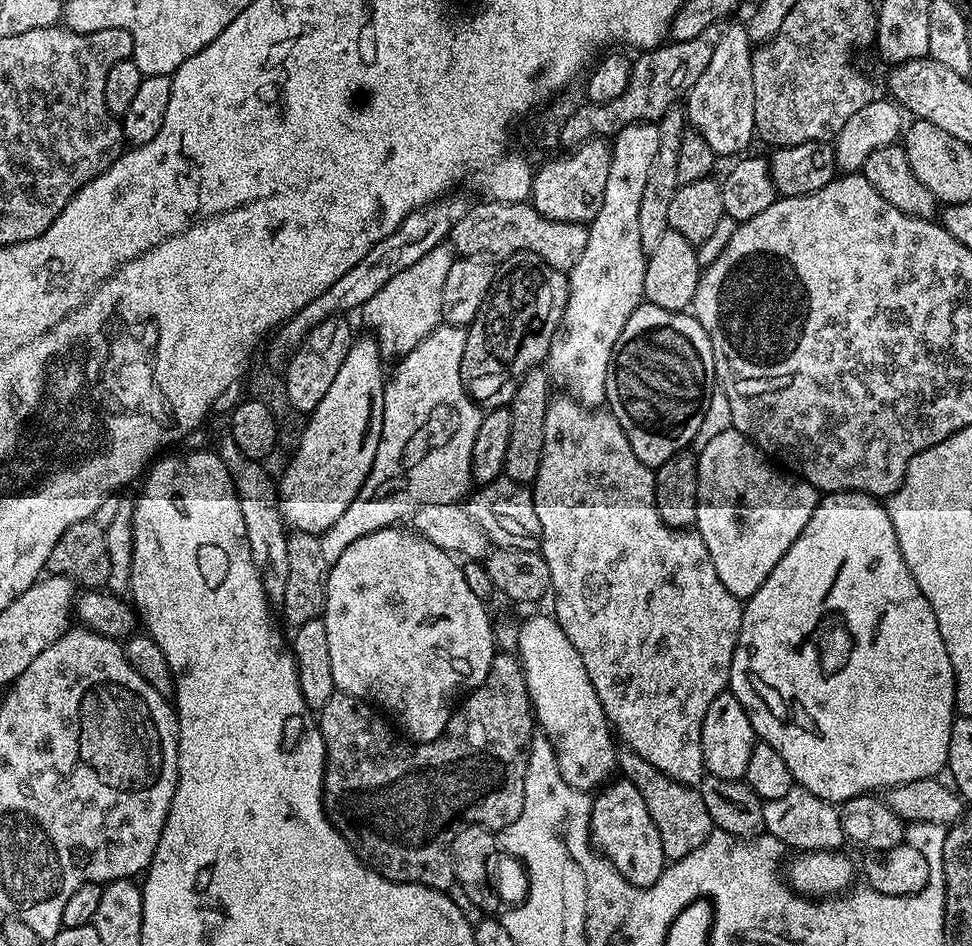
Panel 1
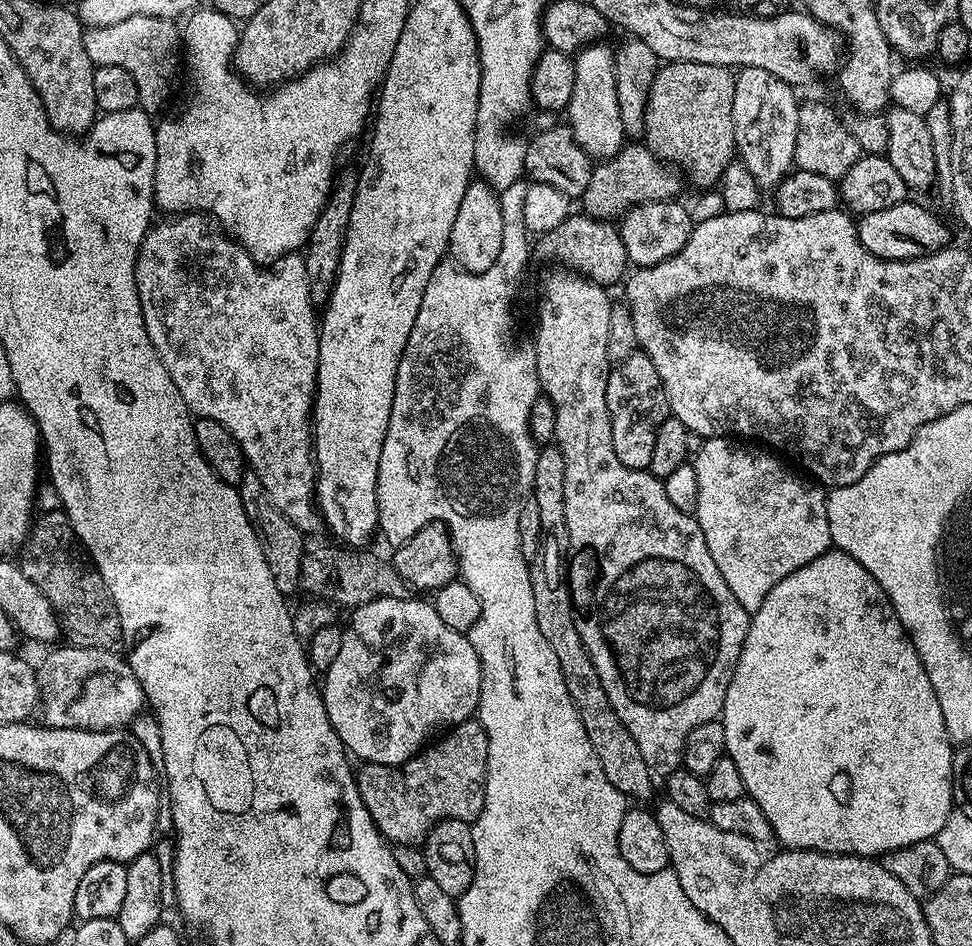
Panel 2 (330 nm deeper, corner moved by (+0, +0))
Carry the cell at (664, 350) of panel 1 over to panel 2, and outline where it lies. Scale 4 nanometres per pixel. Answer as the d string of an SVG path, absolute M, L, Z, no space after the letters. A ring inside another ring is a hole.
M632 356L609 375L606 406L610 410L612 441L618 462L622 462L622 466L647 470L650 466L650 453L654 451L654 434L658 434L658 426L669 415L668 399L664 396L658 370L648 356Z

